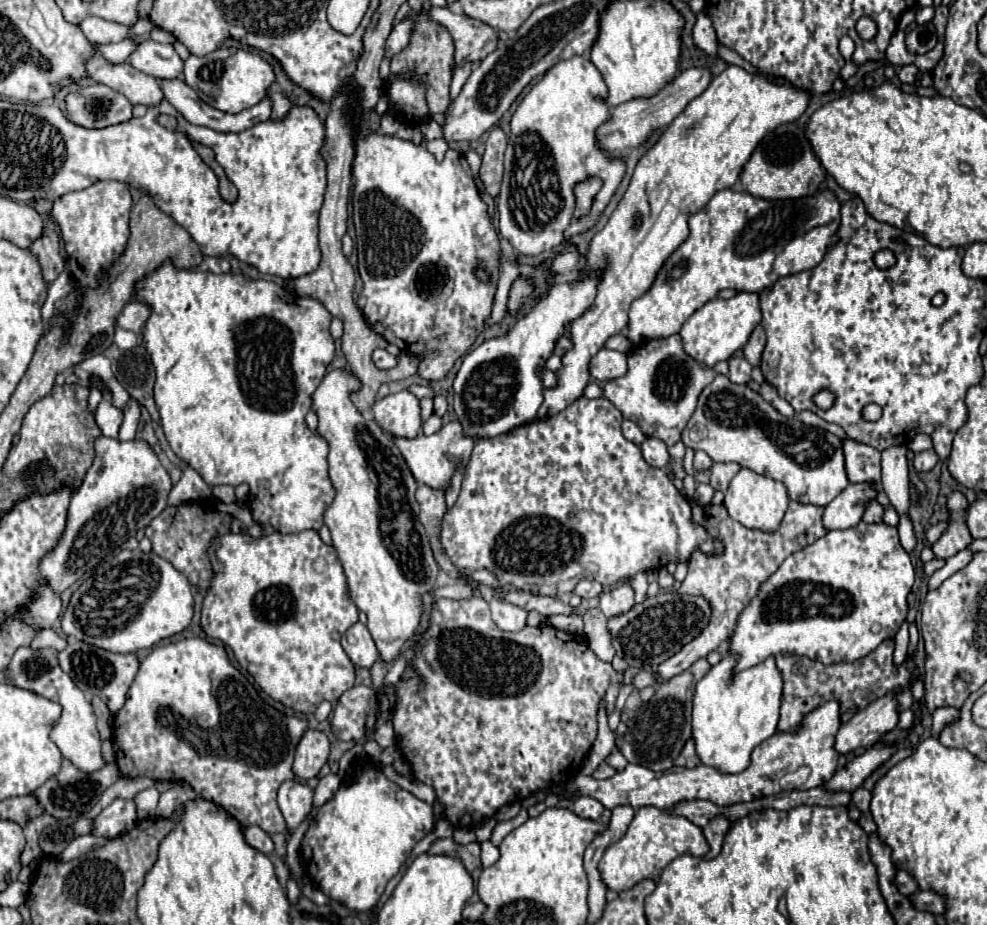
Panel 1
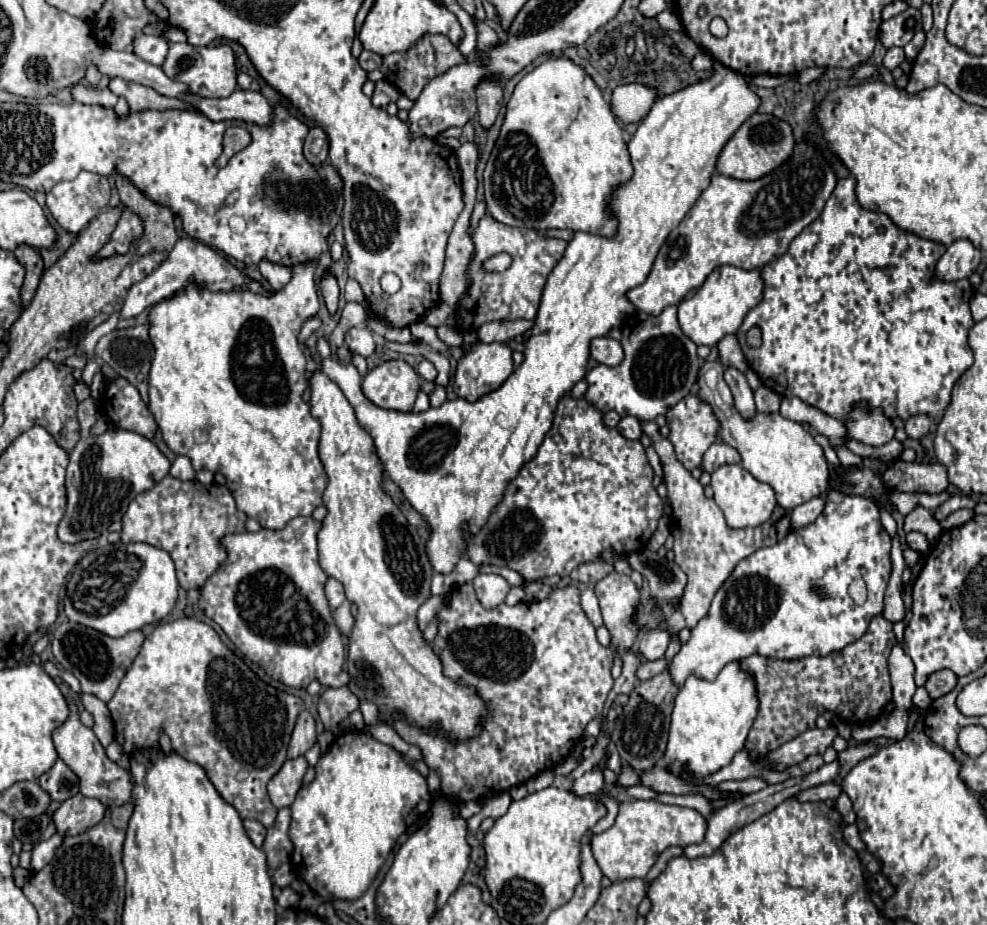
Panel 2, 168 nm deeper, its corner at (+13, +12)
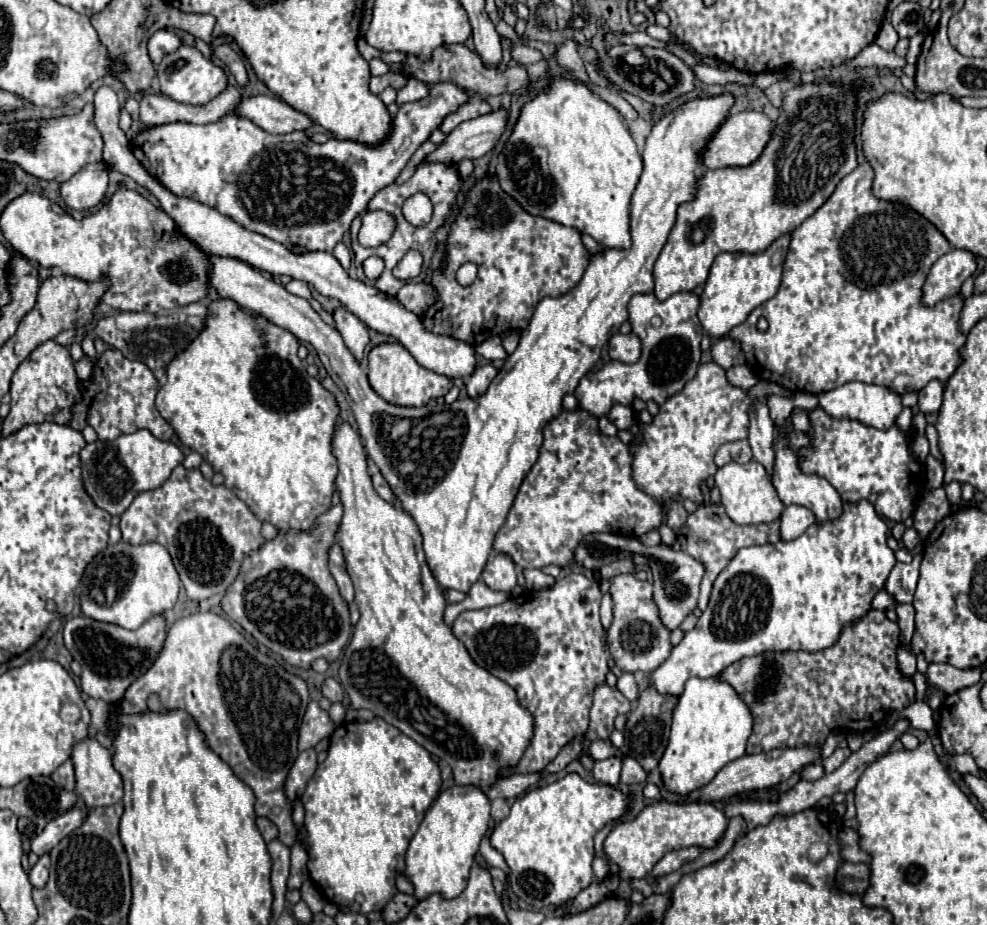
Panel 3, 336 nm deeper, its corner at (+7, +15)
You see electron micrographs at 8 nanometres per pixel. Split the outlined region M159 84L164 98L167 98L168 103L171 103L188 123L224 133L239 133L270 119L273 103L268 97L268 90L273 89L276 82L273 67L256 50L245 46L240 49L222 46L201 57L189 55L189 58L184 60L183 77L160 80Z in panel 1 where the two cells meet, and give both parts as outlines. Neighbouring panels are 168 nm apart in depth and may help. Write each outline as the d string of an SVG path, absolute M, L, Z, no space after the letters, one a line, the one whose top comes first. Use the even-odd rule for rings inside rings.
M220 47L201 57L189 55L184 60L183 80L207 105L229 114L236 114L268 97L268 90L275 87L273 67L250 47Z
M183 77L160 80L159 84L160 89L163 91L164 98L167 98L168 103L171 103L176 111L179 111L179 113L187 119L187 122L192 125L210 127L210 129L224 133L239 133L259 123L266 122L271 117L273 103L270 97L265 97L263 101L260 101L257 105L253 105L253 107L249 107L249 109L245 109L236 114L229 114L204 103L202 99L197 96L197 93L195 93L191 87L187 86Z

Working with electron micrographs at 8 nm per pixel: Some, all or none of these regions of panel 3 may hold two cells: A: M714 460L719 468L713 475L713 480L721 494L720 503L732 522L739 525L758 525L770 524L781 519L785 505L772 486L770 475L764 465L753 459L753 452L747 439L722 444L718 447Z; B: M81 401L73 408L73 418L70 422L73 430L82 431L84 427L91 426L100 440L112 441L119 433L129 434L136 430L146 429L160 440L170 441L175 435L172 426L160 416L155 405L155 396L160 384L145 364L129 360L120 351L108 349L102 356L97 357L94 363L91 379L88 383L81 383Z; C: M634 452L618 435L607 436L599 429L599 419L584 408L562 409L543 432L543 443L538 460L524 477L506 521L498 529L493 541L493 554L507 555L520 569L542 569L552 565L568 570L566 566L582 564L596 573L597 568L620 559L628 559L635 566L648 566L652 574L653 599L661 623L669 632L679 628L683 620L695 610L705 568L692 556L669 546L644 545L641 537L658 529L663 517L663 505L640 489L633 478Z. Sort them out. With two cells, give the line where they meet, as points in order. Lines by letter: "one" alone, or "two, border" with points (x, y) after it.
A: two, border (752, 459), (741, 463), (729, 461), (719, 467)
B: one
C: two, border (639, 540), (635, 536), (607, 532), (588, 534), (575, 548), (574, 563)

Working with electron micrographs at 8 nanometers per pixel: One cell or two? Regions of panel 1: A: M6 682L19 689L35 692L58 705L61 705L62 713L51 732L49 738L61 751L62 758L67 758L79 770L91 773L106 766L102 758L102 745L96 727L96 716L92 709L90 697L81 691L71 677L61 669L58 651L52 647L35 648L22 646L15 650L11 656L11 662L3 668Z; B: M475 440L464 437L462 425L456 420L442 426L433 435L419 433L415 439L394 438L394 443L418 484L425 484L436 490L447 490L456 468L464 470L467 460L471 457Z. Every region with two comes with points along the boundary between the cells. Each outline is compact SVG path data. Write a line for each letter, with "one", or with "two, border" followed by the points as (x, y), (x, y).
A: one
B: one

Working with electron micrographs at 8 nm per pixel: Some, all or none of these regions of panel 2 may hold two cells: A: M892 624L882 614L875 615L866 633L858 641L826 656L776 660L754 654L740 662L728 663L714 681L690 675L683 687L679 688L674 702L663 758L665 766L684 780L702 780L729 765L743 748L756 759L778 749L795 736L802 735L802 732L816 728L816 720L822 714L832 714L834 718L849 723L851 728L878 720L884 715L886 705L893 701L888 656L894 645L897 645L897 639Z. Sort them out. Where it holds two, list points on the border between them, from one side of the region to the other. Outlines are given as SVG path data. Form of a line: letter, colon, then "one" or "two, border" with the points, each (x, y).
A: two, border (740, 662), (739, 665), (751, 675), (758, 702), (755, 717), (745, 738), (744, 747)

